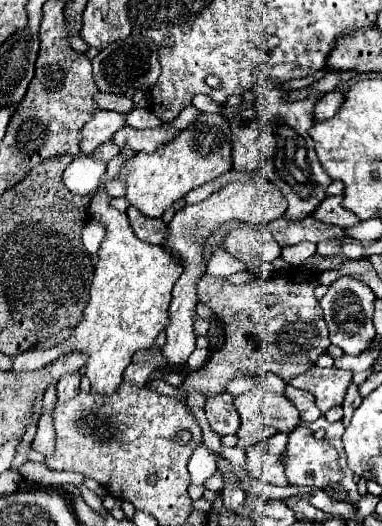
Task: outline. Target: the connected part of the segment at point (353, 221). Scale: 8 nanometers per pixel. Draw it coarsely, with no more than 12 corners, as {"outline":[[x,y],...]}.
{"outline":[[344,194],[328,196],[312,216],[344,228],[360,218],[344,208]]}

